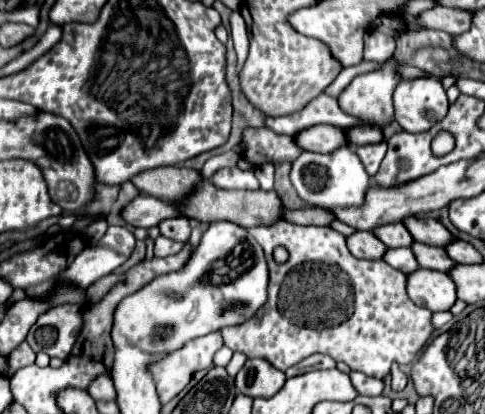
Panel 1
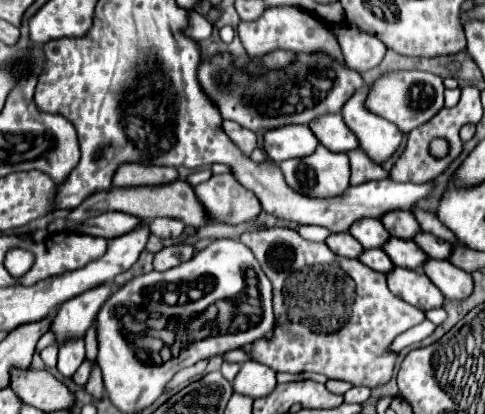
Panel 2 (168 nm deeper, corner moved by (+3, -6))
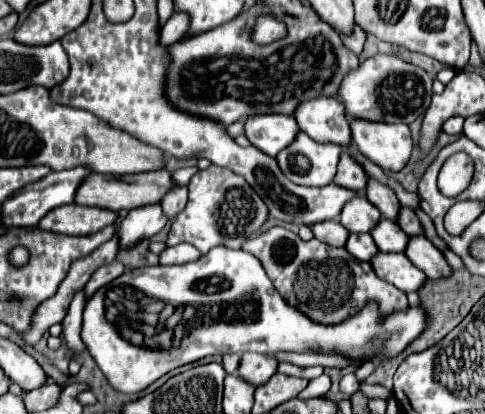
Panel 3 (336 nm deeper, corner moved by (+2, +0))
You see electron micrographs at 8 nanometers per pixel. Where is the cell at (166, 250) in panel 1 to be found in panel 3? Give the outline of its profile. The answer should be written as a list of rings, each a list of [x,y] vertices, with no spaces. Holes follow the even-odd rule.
[[[177,244],[177,246],[165,248],[159,254],[161,264],[187,264],[187,262],[193,262],[197,258],[199,258],[199,252],[191,244]]]

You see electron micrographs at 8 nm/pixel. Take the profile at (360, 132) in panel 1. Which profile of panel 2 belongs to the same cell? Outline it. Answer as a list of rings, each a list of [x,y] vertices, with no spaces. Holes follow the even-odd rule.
[[[322,114],[320,118],[314,118],[308,126],[312,132],[316,132],[318,142],[332,152],[350,152],[358,146],[358,140],[344,124],[342,114]]]

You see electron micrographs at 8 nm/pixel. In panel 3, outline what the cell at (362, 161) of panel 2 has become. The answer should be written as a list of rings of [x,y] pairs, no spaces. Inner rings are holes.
[[[345,150],[341,154],[339,170],[337,170],[337,176],[335,176],[333,182],[343,186],[343,188],[353,188],[355,192],[363,192],[365,184],[369,182],[369,176],[367,176],[365,168]]]

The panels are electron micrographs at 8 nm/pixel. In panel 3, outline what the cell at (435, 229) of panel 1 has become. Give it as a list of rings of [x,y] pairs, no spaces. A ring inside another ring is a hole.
[[[371,178],[367,184],[367,200],[379,208],[383,218],[397,222],[397,216],[401,212],[401,204],[399,204],[395,192],[391,192],[387,186],[383,186],[381,182]]]

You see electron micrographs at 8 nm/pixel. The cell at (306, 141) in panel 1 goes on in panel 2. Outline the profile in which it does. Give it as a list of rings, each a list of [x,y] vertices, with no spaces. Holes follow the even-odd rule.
[[[280,126],[276,130],[266,130],[262,136],[262,148],[276,164],[288,158],[304,158],[312,154],[316,146],[318,140],[308,126]]]

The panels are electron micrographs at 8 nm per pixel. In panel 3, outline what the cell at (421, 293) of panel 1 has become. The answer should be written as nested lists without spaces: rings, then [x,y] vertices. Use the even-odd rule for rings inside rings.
[[[381,252],[371,260],[371,266],[381,280],[393,284],[405,294],[419,292],[423,284],[427,282],[427,276],[417,266],[413,266],[405,254],[383,254]]]

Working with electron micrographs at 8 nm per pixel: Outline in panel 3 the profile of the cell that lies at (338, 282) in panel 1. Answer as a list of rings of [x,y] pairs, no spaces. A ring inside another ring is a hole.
[[[273,226],[267,232],[245,240],[243,248],[261,260],[267,276],[287,304],[301,310],[317,324],[341,324],[371,300],[377,302],[381,316],[409,308],[407,294],[377,278],[369,262],[357,262],[345,248],[333,248],[317,238],[305,242],[295,232],[281,226]]]

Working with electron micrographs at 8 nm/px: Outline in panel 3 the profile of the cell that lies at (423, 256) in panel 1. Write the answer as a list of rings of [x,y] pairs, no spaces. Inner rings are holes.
[[[381,218],[371,236],[381,252],[405,252],[409,244],[409,236],[395,222],[385,218]]]

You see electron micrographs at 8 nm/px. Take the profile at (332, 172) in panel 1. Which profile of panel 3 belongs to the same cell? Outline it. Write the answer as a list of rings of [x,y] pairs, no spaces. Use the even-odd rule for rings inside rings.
[[[299,132],[297,142],[277,154],[279,168],[285,176],[301,186],[327,186],[337,174],[341,146],[321,144]]]

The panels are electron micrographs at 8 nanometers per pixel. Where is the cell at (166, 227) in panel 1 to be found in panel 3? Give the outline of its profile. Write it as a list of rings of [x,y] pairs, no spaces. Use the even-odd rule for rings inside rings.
[[[177,186],[175,192],[169,192],[163,200],[161,200],[161,208],[163,208],[163,214],[169,218],[169,220],[175,220],[175,216],[185,210],[185,204],[187,204],[187,186]]]

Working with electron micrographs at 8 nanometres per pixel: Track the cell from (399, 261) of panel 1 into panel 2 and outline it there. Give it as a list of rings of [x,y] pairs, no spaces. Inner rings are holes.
[[[380,248],[364,250],[364,254],[360,254],[360,262],[364,262],[368,268],[376,272],[390,272],[394,268],[394,264],[388,260],[388,254]]]

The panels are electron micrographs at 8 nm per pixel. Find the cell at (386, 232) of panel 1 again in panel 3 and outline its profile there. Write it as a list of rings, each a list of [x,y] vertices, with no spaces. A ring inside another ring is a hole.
[[[357,198],[345,204],[339,216],[339,222],[353,234],[371,232],[379,224],[379,220],[381,212],[377,212],[377,208],[373,208],[373,204],[369,204],[369,200],[365,198]]]

